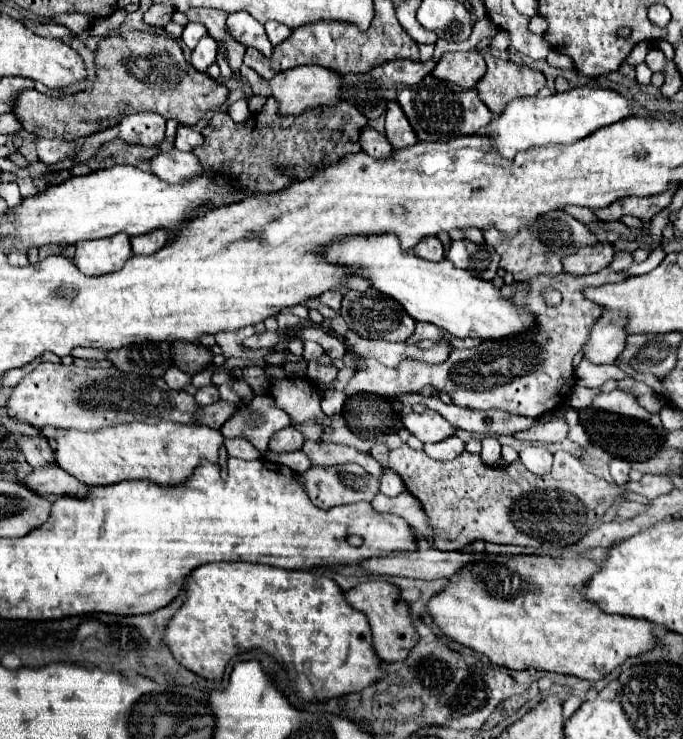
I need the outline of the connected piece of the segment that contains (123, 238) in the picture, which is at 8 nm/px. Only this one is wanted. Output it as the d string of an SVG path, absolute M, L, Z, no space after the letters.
M117 233L109 239L77 243L77 253L73 263L85 275L107 275L119 271L131 255L133 249L129 243L129 235Z

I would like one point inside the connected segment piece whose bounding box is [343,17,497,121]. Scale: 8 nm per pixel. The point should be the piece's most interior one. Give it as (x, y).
(370, 93)

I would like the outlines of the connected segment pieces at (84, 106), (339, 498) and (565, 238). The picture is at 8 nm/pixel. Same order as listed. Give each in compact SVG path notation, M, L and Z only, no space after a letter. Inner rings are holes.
M134 30L124 35L103 37L95 51L95 67L97 67L97 81L95 87L89 91L89 95L75 93L69 97L53 99L35 89L19 93L15 101L15 115L19 117L23 129L39 137L49 137L49 139L63 137L67 141L73 141L77 139L77 133L81 137L87 135L85 129L87 123L119 121L125 115L139 111L153 111L181 125L195 125L209 109L211 111L219 109L229 97L229 89L223 83L211 79L207 73L195 71L195 77L191 75L183 51L175 39L153 35L150 31ZM149 55L151 55L151 81L149 81ZM139 57L147 57L147 73L145 69L141 71L143 73L141 81L137 81L139 67L135 67L141 61Z
M355 463L333 467L311 467L303 473L305 489L317 507L371 501L379 493L379 479Z
M551 211L535 221L533 227L525 227L515 235L501 233L497 229L483 231L487 245L495 247L495 251L501 255L501 267L515 277L515 281L527 281L535 275L549 275L555 277L561 273L561 259L569 255L569 239L571 239L571 253L585 245L597 245L597 237L589 231L587 225L577 221L565 211Z

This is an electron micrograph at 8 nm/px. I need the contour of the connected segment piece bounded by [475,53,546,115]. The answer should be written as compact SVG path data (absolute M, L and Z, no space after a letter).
M483 55L487 61L487 73L475 85L479 99L495 113L503 113L509 101L517 97L533 97L541 87L545 87L546 78L541 71L517 65L507 59Z

